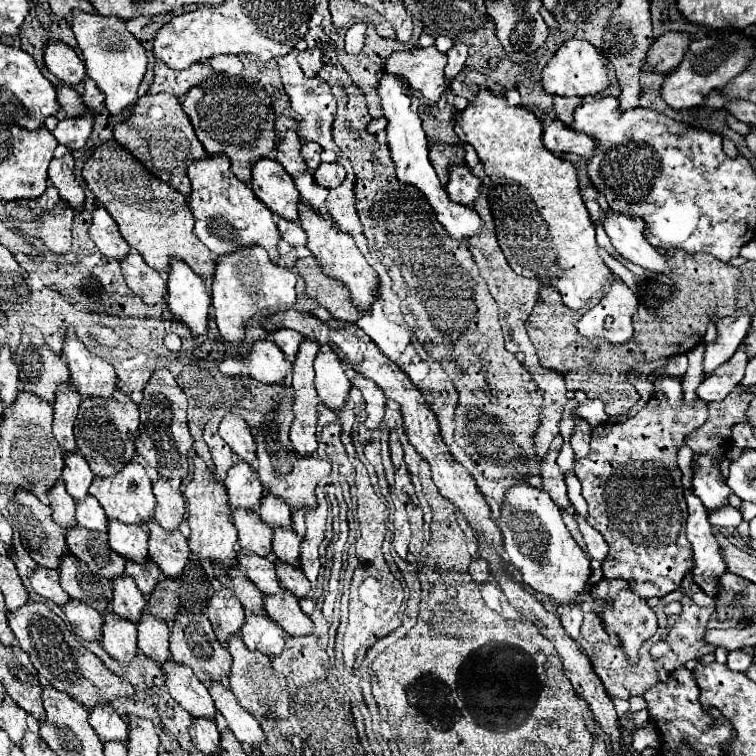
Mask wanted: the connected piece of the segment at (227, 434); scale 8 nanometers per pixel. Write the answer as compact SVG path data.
M226 413L226 417L220 423L220 437L232 447L232 451L242 459L254 465L256 461L256 443L250 427L240 415Z

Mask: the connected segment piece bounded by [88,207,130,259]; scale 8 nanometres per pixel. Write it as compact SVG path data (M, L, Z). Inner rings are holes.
M104 207L94 209L88 235L96 243L96 247L108 257L120 259L120 257L124 257L124 253L130 251L128 243L124 241L124 237L118 231L118 225L114 223L114 219L110 217L110 213Z

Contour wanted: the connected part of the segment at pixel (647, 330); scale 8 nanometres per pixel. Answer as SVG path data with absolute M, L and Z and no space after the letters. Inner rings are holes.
M682 249L666 251L666 259L670 261L670 273L654 273L648 281L644 281L644 287L638 293L640 305L632 319L634 337L626 343L614 345L604 339L580 335L576 331L576 313L584 311L568 309L562 303L560 293L556 293L556 289L552 289L548 283L544 283L544 287L538 291L534 311L526 321L526 331L536 347L540 365L560 373L568 391L584 389L590 399L600 399L610 419L628 415L640 399L630 379L634 363L688 353L704 337L710 313L726 317L738 309L736 293L742 281L740 269L708 253L686 253Z

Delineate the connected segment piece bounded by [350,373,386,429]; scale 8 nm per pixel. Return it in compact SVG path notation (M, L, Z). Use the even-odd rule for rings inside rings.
M356 373L350 379L350 383L362 391L362 397L366 401L366 413L368 413L368 417L366 417L364 425L368 429L376 429L380 425L382 417L384 417L384 403L386 403L384 393L380 393L380 389L374 385L374 381L362 377L360 373Z

